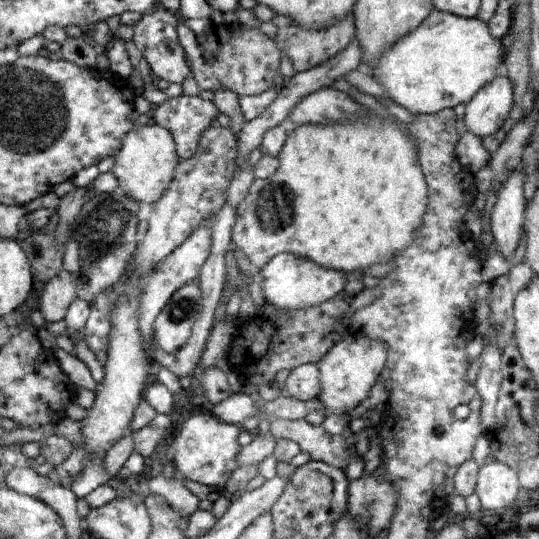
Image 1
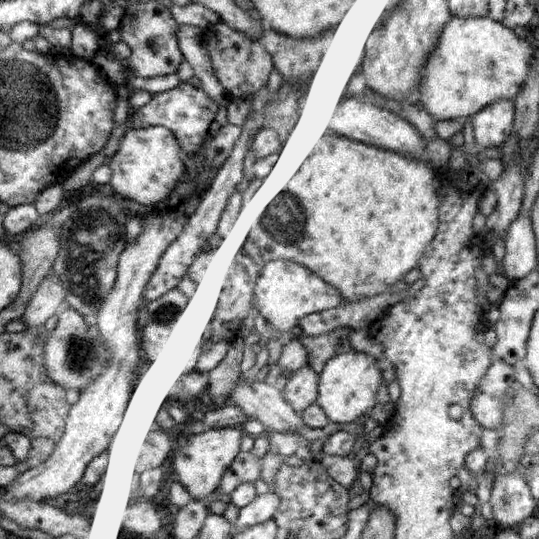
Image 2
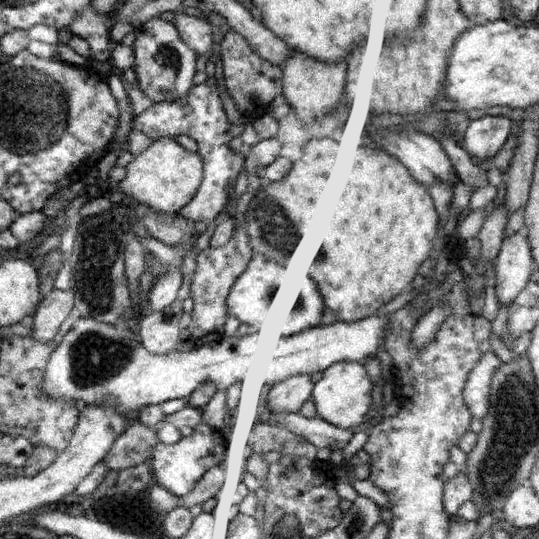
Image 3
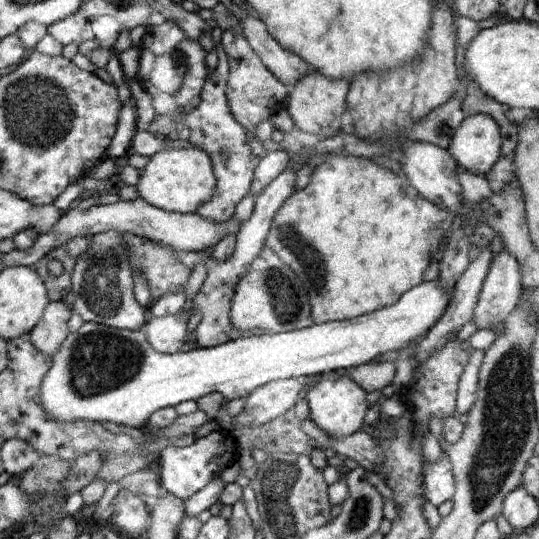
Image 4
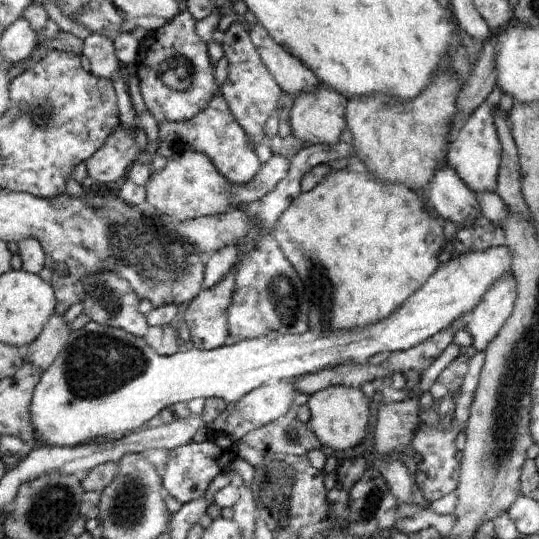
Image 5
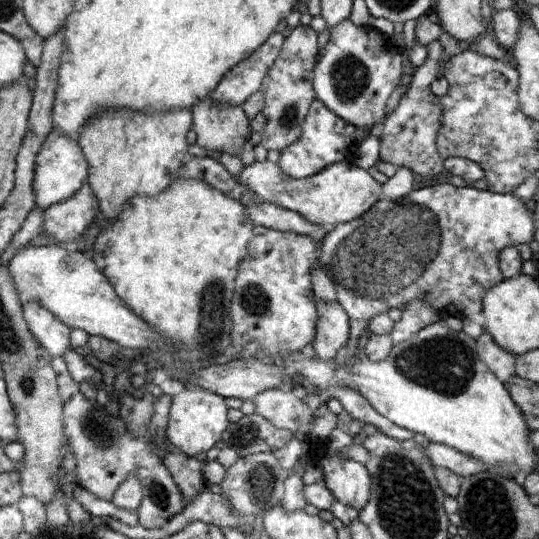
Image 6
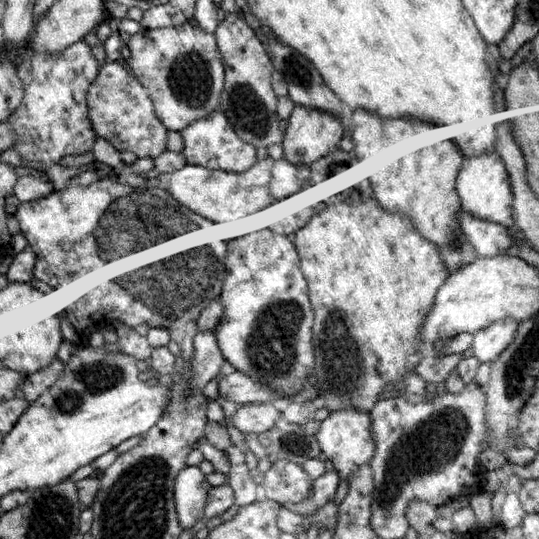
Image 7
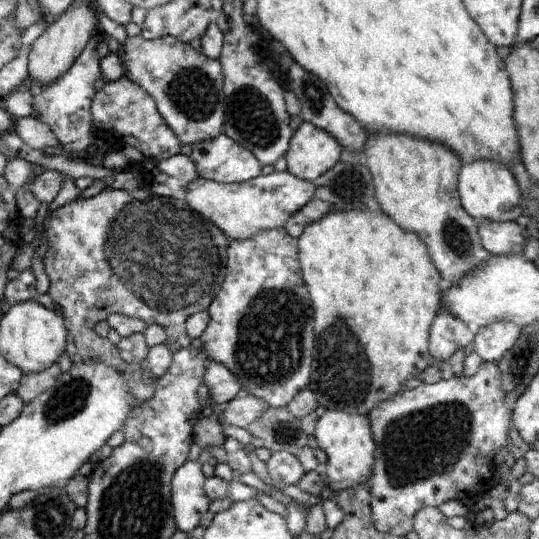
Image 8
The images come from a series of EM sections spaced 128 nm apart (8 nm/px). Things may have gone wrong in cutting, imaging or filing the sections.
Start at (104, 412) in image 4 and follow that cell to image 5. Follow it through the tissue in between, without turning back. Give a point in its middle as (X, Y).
(106, 381)

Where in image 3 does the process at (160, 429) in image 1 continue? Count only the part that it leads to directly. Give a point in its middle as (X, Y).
(134, 447)

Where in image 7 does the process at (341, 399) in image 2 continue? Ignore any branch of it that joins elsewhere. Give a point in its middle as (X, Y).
(347, 437)

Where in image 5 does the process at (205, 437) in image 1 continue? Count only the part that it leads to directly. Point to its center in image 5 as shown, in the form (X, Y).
(189, 470)

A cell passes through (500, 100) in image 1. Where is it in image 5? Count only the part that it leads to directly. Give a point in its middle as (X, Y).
(476, 152)

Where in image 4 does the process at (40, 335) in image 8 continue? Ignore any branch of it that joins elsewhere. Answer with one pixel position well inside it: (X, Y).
(17, 301)

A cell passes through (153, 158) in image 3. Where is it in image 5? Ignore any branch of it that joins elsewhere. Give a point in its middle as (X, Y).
(189, 187)

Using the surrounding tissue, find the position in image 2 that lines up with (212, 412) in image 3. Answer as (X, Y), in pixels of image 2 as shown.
(230, 418)

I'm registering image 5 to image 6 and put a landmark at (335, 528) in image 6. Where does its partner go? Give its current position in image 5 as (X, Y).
(203, 528)

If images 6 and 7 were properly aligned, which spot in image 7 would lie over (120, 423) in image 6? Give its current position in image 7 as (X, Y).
(420, 429)

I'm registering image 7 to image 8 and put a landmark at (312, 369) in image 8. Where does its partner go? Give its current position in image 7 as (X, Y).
(316, 379)

